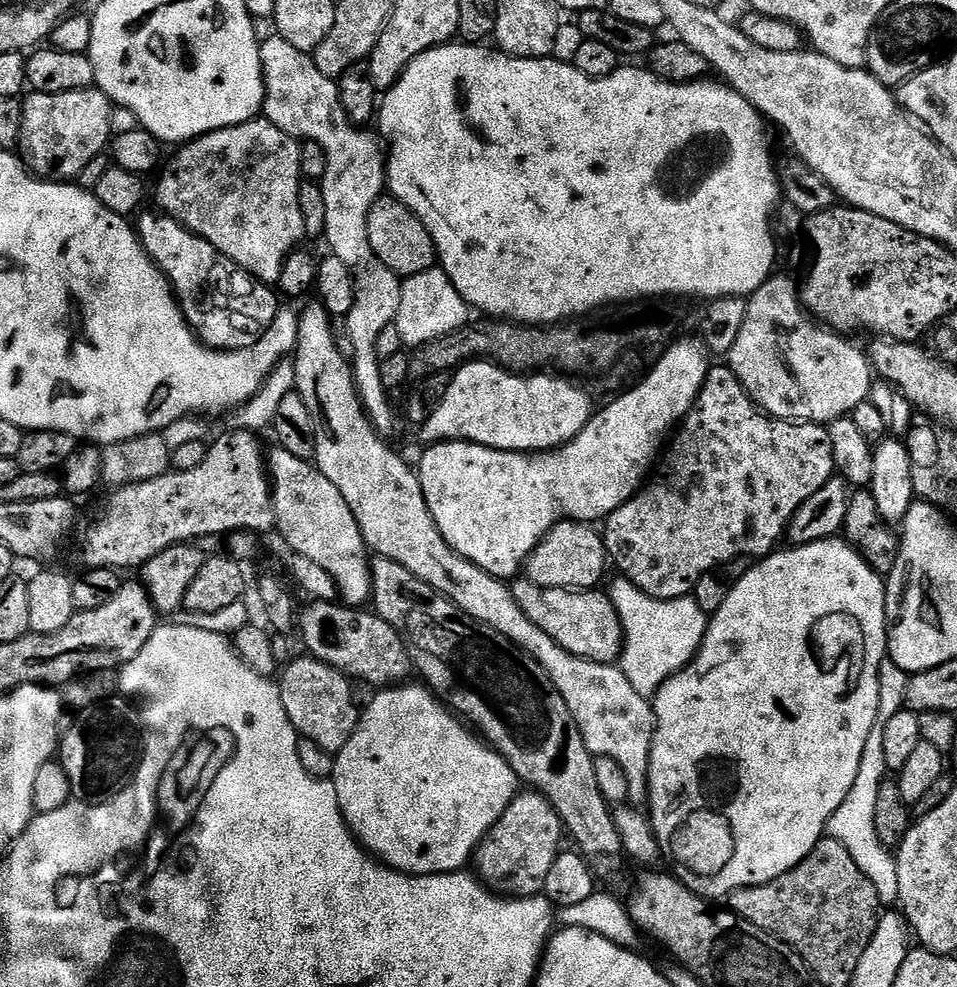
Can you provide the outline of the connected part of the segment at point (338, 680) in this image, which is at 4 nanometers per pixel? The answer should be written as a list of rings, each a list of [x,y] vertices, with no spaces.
[[[303,659],[294,661],[285,670],[284,677],[279,677],[282,706],[286,706],[290,722],[303,739],[318,742],[322,750],[335,754],[350,742],[350,734],[356,729],[358,707],[352,697],[353,681],[320,660]]]

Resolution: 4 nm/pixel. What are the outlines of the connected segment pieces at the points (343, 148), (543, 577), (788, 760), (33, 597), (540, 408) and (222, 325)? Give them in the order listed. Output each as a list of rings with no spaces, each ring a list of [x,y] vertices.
[[[274,34],[261,43],[260,61],[264,70],[263,119],[274,122],[278,130],[282,130],[288,136],[296,137],[297,141],[313,140],[318,142],[318,146],[322,146],[322,150],[326,150],[326,174],[320,184],[322,198],[326,198],[326,230],[323,239],[328,240],[329,246],[332,247],[329,248],[331,255],[342,258],[342,262],[346,264],[356,283],[356,301],[346,317],[348,340],[352,343],[350,363],[354,372],[354,382],[366,414],[371,418],[376,431],[385,438],[391,437],[391,432],[396,428],[396,412],[388,401],[390,389],[382,386],[380,360],[376,357],[375,346],[382,330],[396,322],[402,299],[402,280],[376,257],[370,246],[370,238],[366,234],[370,206],[374,206],[379,196],[385,195],[388,183],[385,145],[375,131],[367,132],[369,130],[367,127],[353,124],[347,110],[343,108],[343,102],[340,101],[337,81],[331,76],[322,74],[322,70],[318,70],[315,59],[309,53],[295,49],[290,42]]]
[[[561,520],[538,542],[538,546],[528,556],[526,565],[527,579],[543,588],[571,588],[573,590],[592,590],[604,576],[604,567],[609,567],[608,549],[604,546],[604,537],[596,532],[591,523],[578,520]]]
[[[829,538],[820,541],[814,541],[812,544],[804,544],[800,547],[788,546],[785,552],[781,550],[773,551],[771,554],[763,557],[759,562],[753,563],[751,570],[730,590],[730,598],[722,605],[722,610],[711,613],[708,628],[704,631],[704,640],[700,643],[700,648],[696,656],[688,665],[685,666],[676,676],[671,676],[669,680],[662,685],[654,697],[654,711],[656,713],[656,733],[652,743],[652,753],[650,754],[650,770],[648,771],[648,799],[646,801],[647,811],[650,813],[652,829],[656,835],[656,841],[660,844],[660,855],[666,861],[669,860],[671,871],[677,880],[681,880],[691,892],[703,896],[706,900],[713,902],[721,898],[727,898],[732,893],[758,886],[786,874],[802,858],[806,858],[818,846],[818,842],[825,839],[828,831],[828,819],[846,802],[846,794],[850,794],[850,786],[854,786],[854,778],[858,778],[858,766],[862,766],[862,749],[866,747],[866,738],[870,738],[870,730],[874,726],[874,718],[878,718],[878,694],[880,693],[880,663],[886,659],[888,651],[888,619],[886,618],[886,587],[885,577],[879,576],[861,556],[858,555],[855,548],[851,548],[847,540],[843,538]]]
[[[94,568],[82,572],[72,585],[72,580],[64,572],[40,572],[28,580],[30,594],[30,626],[32,632],[38,634],[54,634],[54,630],[62,630],[66,622],[75,616],[77,611],[96,609],[114,598],[121,588],[123,579],[115,569]]]
[[[469,360],[467,364],[460,365],[459,368],[451,373],[446,398],[442,398],[442,403],[438,406],[438,410],[434,410],[434,414],[430,414],[430,418],[425,424],[419,425],[418,432],[420,432],[421,445],[441,444],[447,440],[465,440],[471,444],[481,444],[487,448],[493,448],[499,452],[527,452],[529,454],[539,454],[561,448],[564,444],[570,443],[584,429],[588,419],[594,415],[591,398],[576,384],[579,383],[573,382],[560,374],[517,374],[500,368],[490,360]]]
[[[144,210],[139,213],[134,227],[141,246],[167,276],[172,294],[184,313],[184,320],[200,337],[205,348],[231,350],[260,341],[282,307],[277,293],[269,285],[255,280],[249,272],[239,271],[226,254],[214,250],[210,242],[184,228],[173,216]]]

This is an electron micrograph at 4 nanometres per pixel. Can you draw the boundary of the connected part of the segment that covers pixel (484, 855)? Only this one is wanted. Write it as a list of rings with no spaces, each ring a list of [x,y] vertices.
[[[520,790],[506,806],[502,818],[494,822],[494,826],[484,835],[483,842],[477,846],[474,853],[474,872],[477,877],[491,891],[509,898],[519,898],[521,896],[541,895],[546,886],[546,877],[550,875],[550,870],[554,867],[554,858],[562,851],[560,844],[566,840],[566,829],[564,823],[560,821],[560,815],[554,810],[554,806],[547,797],[535,790]]]

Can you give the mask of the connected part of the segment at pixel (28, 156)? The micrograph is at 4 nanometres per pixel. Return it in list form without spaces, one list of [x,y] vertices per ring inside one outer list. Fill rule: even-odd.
[[[95,86],[86,90],[70,90],[66,94],[29,91],[20,105],[22,126],[18,155],[24,167],[42,180],[75,181],[86,165],[109,147],[114,136],[110,126],[113,107],[105,92]]]

